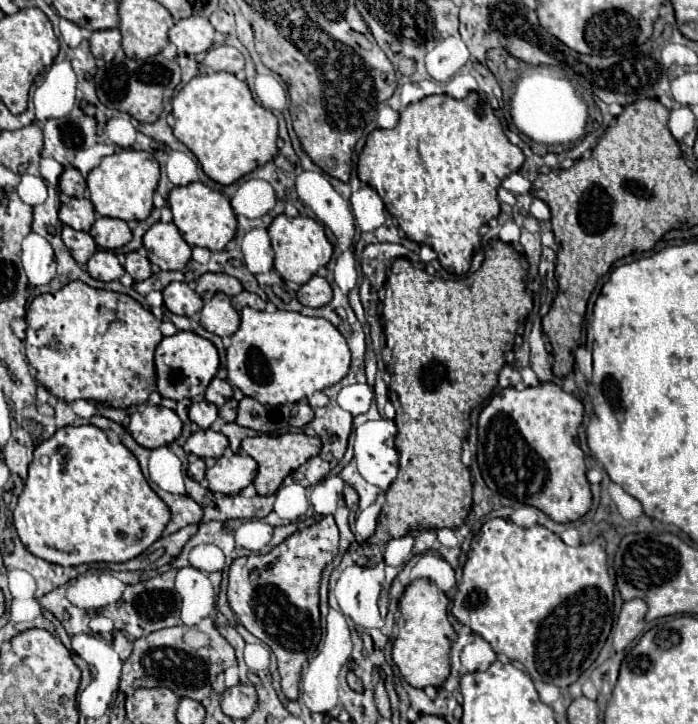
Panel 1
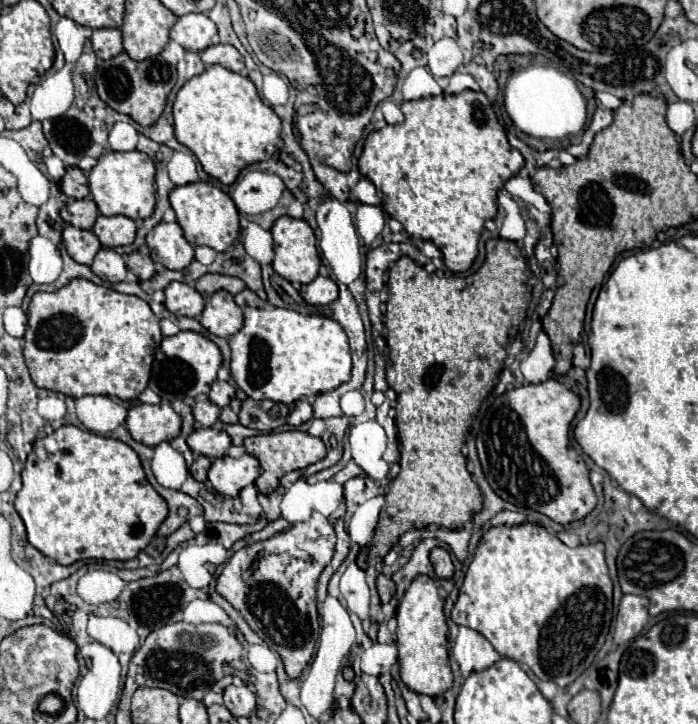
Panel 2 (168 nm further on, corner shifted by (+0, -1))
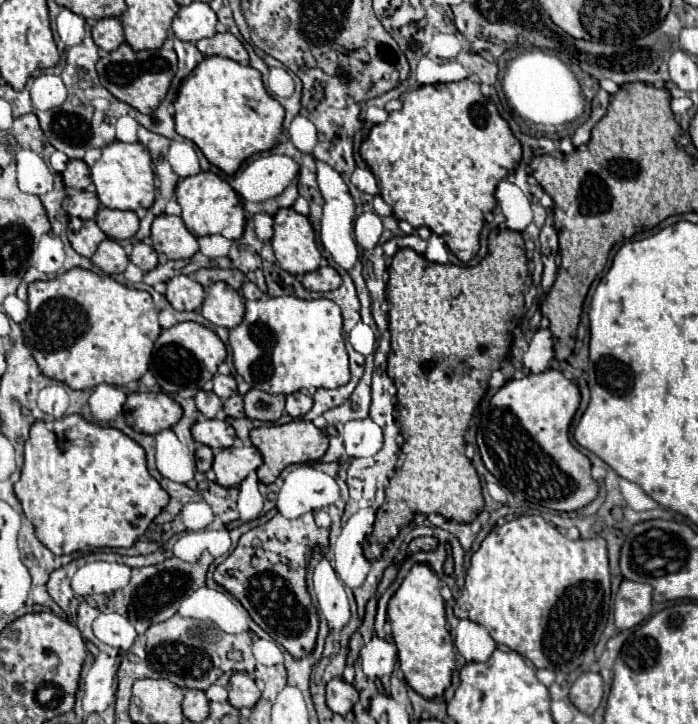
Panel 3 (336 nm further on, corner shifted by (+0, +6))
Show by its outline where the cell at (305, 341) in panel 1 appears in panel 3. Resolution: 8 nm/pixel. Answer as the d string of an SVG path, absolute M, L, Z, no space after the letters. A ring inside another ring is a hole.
M294 295L246 301L244 321L230 331L230 345L234 345L236 373L252 387L266 393L296 393L300 389L336 389L348 383L348 353L344 347L340 307L330 299L298 299Z

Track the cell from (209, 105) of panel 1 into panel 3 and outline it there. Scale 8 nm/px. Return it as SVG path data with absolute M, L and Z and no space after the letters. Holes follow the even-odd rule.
M216 55L214 57L204 57L204 61L200 61L194 67L194 71L182 83L182 87L178 91L178 97L174 101L174 107L176 107L176 113L174 113L176 131L182 137L196 143L200 147L200 151L206 155L206 159L228 175L236 173L238 167L250 155L270 151L278 143L278 137L282 133L284 107L274 97L270 97L266 93L260 71L256 71L250 65L240 65L232 59L224 59L224 57L216 57Z

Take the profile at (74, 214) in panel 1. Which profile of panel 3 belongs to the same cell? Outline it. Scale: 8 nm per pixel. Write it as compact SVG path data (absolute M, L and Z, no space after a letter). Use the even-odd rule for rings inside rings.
M78 191L72 197L66 197L62 207L68 215L72 217L80 217L80 219L94 219L96 211L98 211L98 195L92 191Z

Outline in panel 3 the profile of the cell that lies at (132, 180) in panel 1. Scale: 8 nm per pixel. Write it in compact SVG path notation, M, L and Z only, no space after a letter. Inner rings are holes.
M112 141L102 149L102 157L90 169L92 183L96 185L96 193L104 207L108 209L130 209L138 211L140 207L150 207L156 197L152 159L144 145L140 143L122 143Z

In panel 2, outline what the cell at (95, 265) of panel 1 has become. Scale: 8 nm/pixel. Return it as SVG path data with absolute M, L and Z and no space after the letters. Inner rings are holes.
M102 248L94 262L92 262L92 272L104 280L104 282L110 282L110 284L116 284L116 282L122 282L126 280L126 264L122 260L120 254L116 254L114 250L110 248Z

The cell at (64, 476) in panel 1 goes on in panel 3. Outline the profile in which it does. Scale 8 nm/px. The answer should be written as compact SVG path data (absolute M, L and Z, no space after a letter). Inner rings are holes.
M66 415L50 423L36 421L30 427L22 475L14 483L14 491L22 503L26 519L36 529L36 537L54 555L66 555L88 547L132 547L170 501L168 493L148 473L144 449L136 441L114 427L90 423L80 415Z

